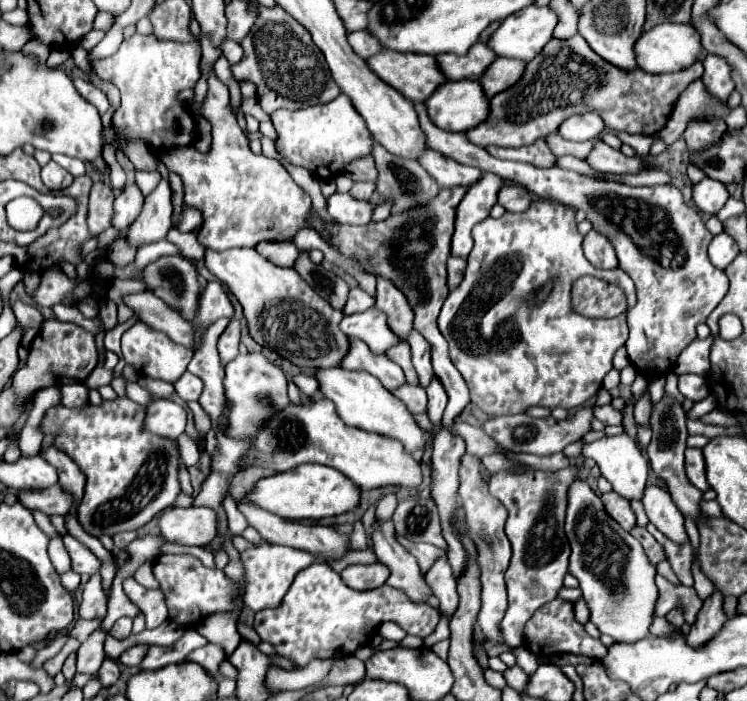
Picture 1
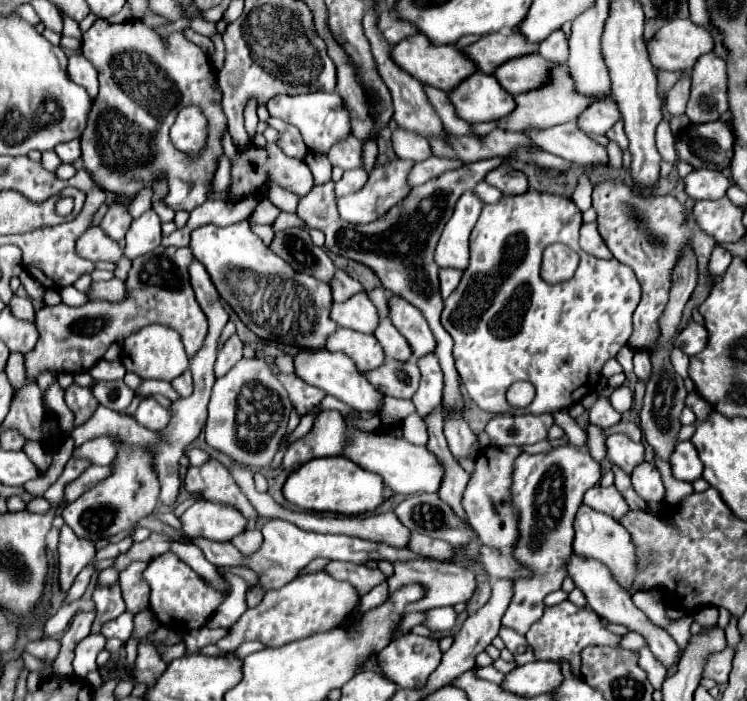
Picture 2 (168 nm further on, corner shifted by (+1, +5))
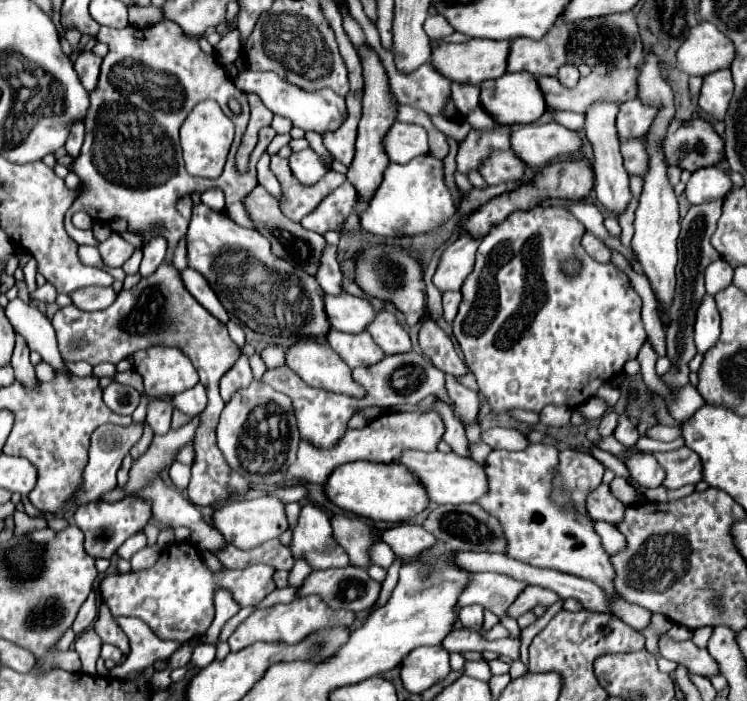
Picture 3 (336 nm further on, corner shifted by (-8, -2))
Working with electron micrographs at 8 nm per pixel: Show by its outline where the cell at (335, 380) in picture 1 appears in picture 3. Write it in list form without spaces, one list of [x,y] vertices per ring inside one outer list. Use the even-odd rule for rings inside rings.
[[[301,337],[295,345],[291,345],[287,349],[287,353],[285,353],[285,365],[291,371],[295,371],[311,387],[323,387],[325,391],[353,395],[357,399],[361,399],[365,395],[363,387],[359,387],[351,379],[351,369],[347,367],[347,363],[343,363],[343,359],[339,359],[339,355],[335,355],[335,351],[331,351],[331,347],[327,347],[327,343],[323,343],[321,339]]]

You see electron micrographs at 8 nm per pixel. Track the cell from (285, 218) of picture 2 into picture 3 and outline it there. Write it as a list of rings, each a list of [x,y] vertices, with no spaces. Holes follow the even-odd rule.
[[[345,181],[341,187],[331,191],[331,195],[327,195],[327,199],[323,199],[323,203],[319,203],[319,207],[301,221],[301,225],[319,235],[329,229],[337,231],[339,227],[343,227],[347,215],[353,213],[355,201],[357,191],[349,181]]]

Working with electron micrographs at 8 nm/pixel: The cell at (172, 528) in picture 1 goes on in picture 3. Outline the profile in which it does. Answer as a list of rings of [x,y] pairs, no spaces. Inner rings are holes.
[[[257,497],[251,501],[239,501],[231,503],[219,511],[213,513],[213,521],[217,531],[225,537],[227,543],[239,547],[239,549],[253,549],[269,539],[277,539],[283,531],[287,531],[287,515],[285,515],[285,503],[279,497]]]

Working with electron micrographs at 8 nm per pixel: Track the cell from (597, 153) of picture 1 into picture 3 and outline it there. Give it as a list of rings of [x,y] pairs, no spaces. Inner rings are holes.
[[[529,123],[511,133],[513,153],[529,167],[547,165],[555,159],[569,159],[581,153],[583,143],[575,131],[559,123]]]

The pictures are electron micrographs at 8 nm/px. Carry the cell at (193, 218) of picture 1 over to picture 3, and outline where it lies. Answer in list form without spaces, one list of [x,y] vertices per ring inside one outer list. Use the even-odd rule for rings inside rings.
[[[165,21],[165,23],[155,23],[155,27],[143,27],[143,29],[131,27],[131,25],[123,27],[123,29],[101,27],[97,39],[105,41],[109,45],[109,55],[103,59],[101,75],[99,75],[99,83],[97,83],[95,91],[89,93],[91,105],[85,115],[85,143],[81,147],[79,157],[75,157],[71,163],[71,171],[81,179],[81,193],[79,193],[79,199],[69,207],[69,211],[65,215],[65,231],[69,233],[69,237],[77,241],[77,231],[71,223],[73,213],[87,211],[91,215],[91,219],[95,219],[95,221],[111,221],[117,217],[127,219],[129,231],[135,235],[141,235],[143,243],[147,243],[147,239],[153,239],[155,235],[163,235],[167,239],[169,251],[175,251],[179,239],[187,233],[188,229],[188,221],[184,220],[175,209],[177,199],[185,193],[207,191],[209,187],[223,189],[225,201],[227,201],[225,211],[231,215],[231,219],[239,221],[239,225],[243,225],[243,227],[255,227],[243,207],[243,197],[257,185],[255,165],[277,133],[273,127],[261,129],[261,141],[255,147],[253,157],[251,157],[251,169],[247,171],[247,175],[239,175],[235,171],[235,151],[237,151],[243,131],[249,123],[247,95],[235,87],[235,83],[227,77],[227,73],[221,69],[221,65],[217,63],[215,57],[209,57],[203,53],[203,49],[199,47],[199,37],[185,35],[185,31],[177,23]],[[229,97],[239,99],[239,103],[243,107],[241,115],[231,113],[231,109],[227,107]],[[205,99],[215,99],[221,105],[223,113],[235,123],[235,139],[230,147],[225,169],[223,169],[221,177],[217,177],[217,179],[199,179],[195,175],[187,175],[187,169],[185,169],[185,163],[181,157],[181,147],[179,147],[179,127],[183,123],[185,113],[189,113],[199,101],[205,101]]]

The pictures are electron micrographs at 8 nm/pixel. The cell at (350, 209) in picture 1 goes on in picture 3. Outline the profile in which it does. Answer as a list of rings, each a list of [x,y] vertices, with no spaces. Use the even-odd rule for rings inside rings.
[[[431,153],[419,155],[405,165],[389,163],[383,173],[383,183],[379,185],[369,209],[361,215],[361,227],[379,237],[415,237],[429,233],[443,223],[447,223],[457,213],[457,203],[445,185],[443,161]]]

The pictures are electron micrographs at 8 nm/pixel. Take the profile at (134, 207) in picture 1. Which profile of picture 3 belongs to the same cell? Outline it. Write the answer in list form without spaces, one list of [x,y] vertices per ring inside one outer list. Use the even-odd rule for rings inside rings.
[[[111,233],[111,237],[99,245],[99,253],[107,267],[121,267],[131,257],[133,251],[135,247],[123,241],[117,233]]]

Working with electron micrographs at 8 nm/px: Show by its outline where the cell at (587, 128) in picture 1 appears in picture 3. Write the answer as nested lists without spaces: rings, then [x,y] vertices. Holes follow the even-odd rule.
[[[639,99],[623,103],[617,115],[619,139],[625,141],[633,137],[643,137],[647,133],[647,127],[651,127],[657,113],[659,113],[659,107],[645,105]]]

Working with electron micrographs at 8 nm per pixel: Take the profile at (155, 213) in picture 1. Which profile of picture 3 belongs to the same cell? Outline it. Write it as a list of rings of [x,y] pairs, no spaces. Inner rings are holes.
[[[153,237],[145,247],[143,247],[143,261],[139,267],[139,275],[147,277],[153,275],[155,269],[163,263],[165,259],[165,251],[167,251],[167,243],[163,237]]]

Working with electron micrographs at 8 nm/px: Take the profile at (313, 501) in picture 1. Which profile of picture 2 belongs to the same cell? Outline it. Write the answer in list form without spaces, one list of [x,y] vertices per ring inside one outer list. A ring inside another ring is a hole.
[[[338,456],[314,458],[314,460],[304,462],[286,478],[282,494],[290,504],[296,504],[302,510],[334,512],[334,514],[346,514],[346,516],[374,510],[388,496],[392,496],[390,488],[384,488],[378,474],[366,472],[354,462],[346,458],[338,458]]]

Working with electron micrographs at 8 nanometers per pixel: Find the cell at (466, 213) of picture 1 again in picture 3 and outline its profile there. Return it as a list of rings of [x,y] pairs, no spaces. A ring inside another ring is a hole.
[[[467,235],[455,239],[441,255],[439,267],[433,275],[433,285],[443,291],[459,291],[465,277],[473,271],[475,251],[479,247],[479,239],[471,239]]]

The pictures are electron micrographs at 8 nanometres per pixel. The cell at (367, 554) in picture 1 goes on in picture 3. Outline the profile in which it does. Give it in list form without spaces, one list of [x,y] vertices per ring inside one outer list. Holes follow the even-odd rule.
[[[287,587],[287,589],[275,589],[271,591],[259,605],[257,609],[267,609],[271,605],[277,605],[277,603],[289,603],[297,597],[297,589],[295,587]]]

